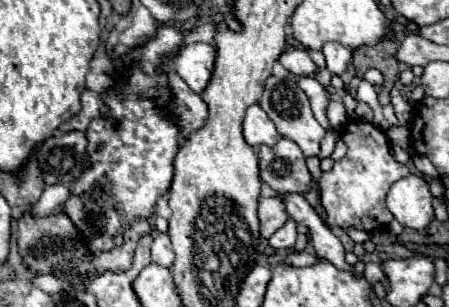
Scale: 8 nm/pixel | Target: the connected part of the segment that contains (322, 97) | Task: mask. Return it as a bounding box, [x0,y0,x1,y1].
[298,77,330,127]

